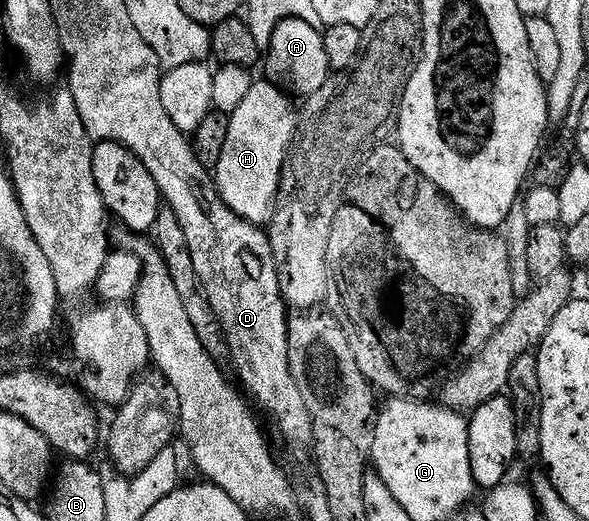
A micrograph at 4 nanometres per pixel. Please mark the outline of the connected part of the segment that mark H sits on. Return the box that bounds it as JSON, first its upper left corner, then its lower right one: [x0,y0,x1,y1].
[213,79,299,226]

